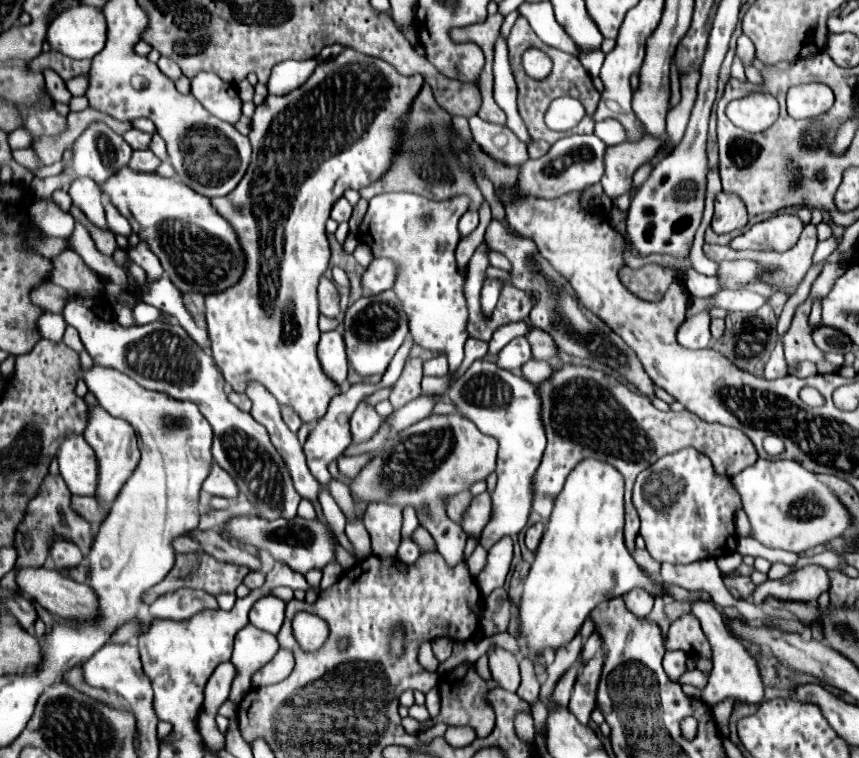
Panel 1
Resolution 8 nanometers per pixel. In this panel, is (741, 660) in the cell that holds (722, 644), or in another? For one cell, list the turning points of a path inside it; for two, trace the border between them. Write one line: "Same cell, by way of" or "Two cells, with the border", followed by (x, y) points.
Same cell, by way of (733, 649)

